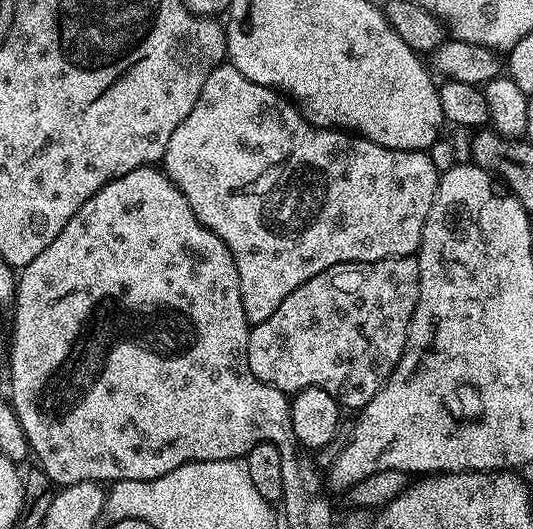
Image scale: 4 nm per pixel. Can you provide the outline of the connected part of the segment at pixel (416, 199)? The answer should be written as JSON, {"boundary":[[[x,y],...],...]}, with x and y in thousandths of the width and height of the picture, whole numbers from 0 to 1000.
{"boundary":[[[418,117],[413,127],[400,130],[392,146],[385,146],[385,161],[377,161],[377,183],[370,183],[370,198],[325,244],[325,259],[317,259],[317,274],[310,282],[302,302],[304,321],[328,344],[330,353],[340,357],[347,380],[362,395],[370,418],[385,425],[437,478],[437,493],[445,501],[445,524],[452,546],[452,569],[463,594],[465,612],[477,614],[497,607],[580,524],[595,524],[595,516],[610,516],[625,501],[642,497],[705,497],[717,490],[745,490],[750,482],[777,484],[786,471],[786,457],[797,433],[797,418],[805,410],[805,395],[812,388],[816,359],[824,348],[826,323],[812,312],[807,291],[801,285],[754,285],[752,282],[730,282],[707,274],[700,267],[683,263],[672,251],[653,251],[642,244],[615,244],[589,240],[568,223],[568,212],[553,200],[552,193],[540,191],[525,174],[482,161],[460,146],[432,117]]]}

